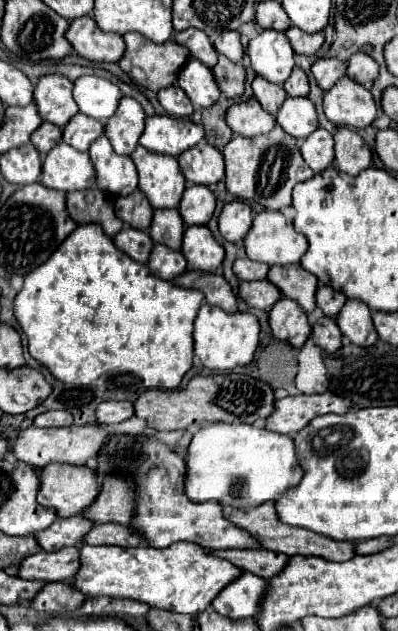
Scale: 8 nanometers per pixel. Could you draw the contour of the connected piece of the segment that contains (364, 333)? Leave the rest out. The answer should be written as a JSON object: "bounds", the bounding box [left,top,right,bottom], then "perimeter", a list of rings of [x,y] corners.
{"bounds":[337,299,377,347],"perimeter":[[[349,299],[343,305],[337,317],[337,325],[343,331],[343,335],[347,335],[359,347],[371,347],[377,341],[377,331],[371,321],[371,311],[359,299]]]}

